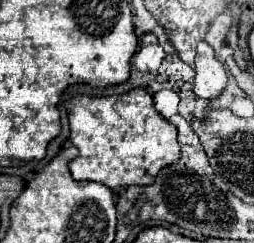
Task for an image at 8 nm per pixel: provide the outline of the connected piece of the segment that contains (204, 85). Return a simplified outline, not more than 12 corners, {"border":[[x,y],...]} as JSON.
{"border":[[207,42],[195,56],[193,92],[217,98],[227,84],[225,68]]}

